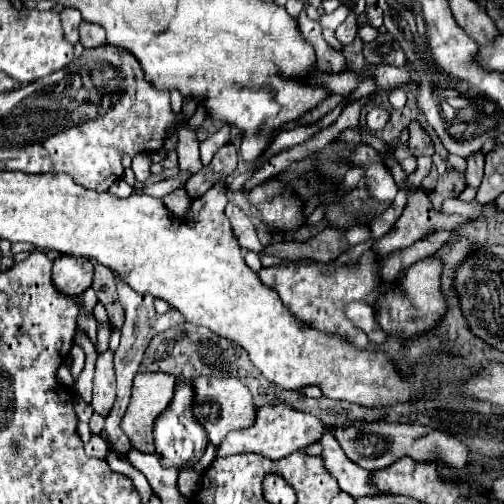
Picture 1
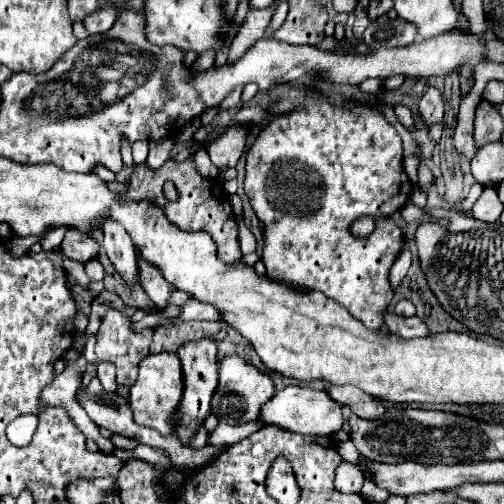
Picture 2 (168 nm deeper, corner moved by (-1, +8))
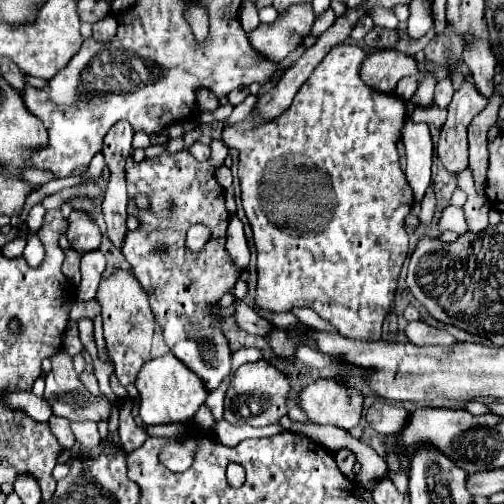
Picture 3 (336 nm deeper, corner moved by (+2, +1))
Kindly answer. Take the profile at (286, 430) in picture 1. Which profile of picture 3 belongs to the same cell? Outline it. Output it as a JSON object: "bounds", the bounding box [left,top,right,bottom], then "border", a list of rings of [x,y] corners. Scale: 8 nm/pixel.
{"bounds":[298,379,362,429],"border":[[[320,379],[298,393],[298,407],[310,423],[352,429],[362,421],[362,393],[334,379]]]}

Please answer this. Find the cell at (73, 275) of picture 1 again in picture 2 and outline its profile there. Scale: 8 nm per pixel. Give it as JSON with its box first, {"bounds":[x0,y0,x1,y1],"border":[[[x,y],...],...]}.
{"bounds":[61,232,99,262],"border":[[[67,232],[65,234],[65,240],[61,244],[61,250],[77,260],[77,262],[87,262],[91,258],[97,256],[97,250],[99,250],[99,244],[95,242],[93,236],[79,236],[79,232]]]}

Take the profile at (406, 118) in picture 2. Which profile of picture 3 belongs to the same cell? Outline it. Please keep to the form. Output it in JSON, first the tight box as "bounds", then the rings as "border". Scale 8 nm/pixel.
{"bounds":[402,117,432,203],"border":[[[412,117],[404,119],[402,143],[406,147],[406,181],[414,191],[414,201],[420,203],[430,183],[432,167],[432,139],[426,123],[414,123]]]}

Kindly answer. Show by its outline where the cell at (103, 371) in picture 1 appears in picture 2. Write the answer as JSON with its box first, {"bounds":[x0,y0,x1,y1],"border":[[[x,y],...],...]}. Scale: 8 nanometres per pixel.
{"bounds":[95,308,153,386],"border":[[[109,308],[103,316],[101,328],[97,332],[97,344],[95,344],[95,354],[99,360],[109,360],[117,366],[117,384],[127,384],[131,386],[137,378],[137,366],[139,362],[149,356],[149,346],[151,346],[151,338],[153,338],[153,328],[145,328],[135,332],[131,328],[131,318],[127,314],[123,314],[117,308]]]}

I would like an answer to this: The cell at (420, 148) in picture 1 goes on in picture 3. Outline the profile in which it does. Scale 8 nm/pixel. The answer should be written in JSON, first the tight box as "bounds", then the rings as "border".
{"bounds":[434,77,454,109],"border":[[[444,77],[442,81],[438,81],[436,85],[436,93],[434,93],[434,105],[440,109],[446,109],[448,103],[452,101],[454,95],[454,87],[450,83],[450,77]]]}

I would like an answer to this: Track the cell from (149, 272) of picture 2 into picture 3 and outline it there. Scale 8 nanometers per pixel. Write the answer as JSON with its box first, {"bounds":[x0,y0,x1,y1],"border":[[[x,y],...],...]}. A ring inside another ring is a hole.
{"bounds":[122,139,238,393],"border":[[[214,139],[212,141],[212,157],[206,163],[196,161],[188,151],[178,151],[174,155],[160,155],[154,159],[144,159],[142,163],[134,163],[132,157],[126,163],[126,181],[128,181],[128,215],[134,215],[140,219],[140,227],[136,231],[128,231],[128,235],[124,237],[124,247],[122,253],[126,257],[126,261],[132,265],[132,273],[136,275],[138,283],[142,285],[142,289],[148,295],[150,301],[150,309],[156,317],[156,321],[160,323],[162,331],[164,331],[164,341],[170,347],[170,351],[174,353],[176,359],[180,359],[190,371],[194,371],[208,393],[212,393],[228,375],[230,375],[230,347],[226,337],[222,335],[220,329],[220,321],[218,321],[218,311],[208,313],[208,305],[216,303],[228,289],[234,287],[234,283],[238,281],[238,271],[236,271],[236,263],[232,261],[232,257],[226,251],[226,229],[228,229],[228,211],[224,207],[224,189],[216,183],[214,179],[214,167],[222,165],[224,159],[228,155],[228,147],[220,141]],[[144,193],[150,197],[150,209],[148,211],[140,211],[134,207],[134,195]],[[168,201],[174,201],[174,207],[168,209]],[[194,223],[202,223],[212,231],[210,241],[204,245],[204,249],[200,253],[190,253],[184,245],[186,241],[186,231],[190,225]],[[156,247],[164,247],[164,253],[156,253]]]}

